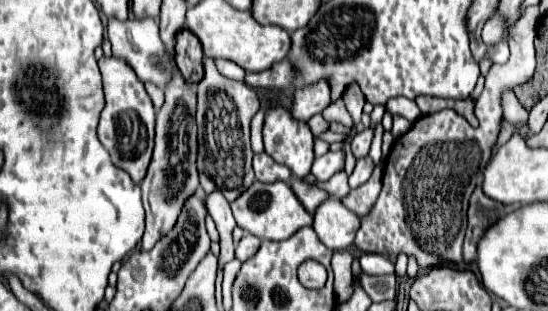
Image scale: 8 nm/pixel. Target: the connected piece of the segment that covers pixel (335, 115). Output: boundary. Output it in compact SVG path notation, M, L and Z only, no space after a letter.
M339 98L334 103L331 103L325 110L322 112L322 116L327 121L336 121L346 127L352 129L353 121L350 121L350 117L342 117L342 98Z

